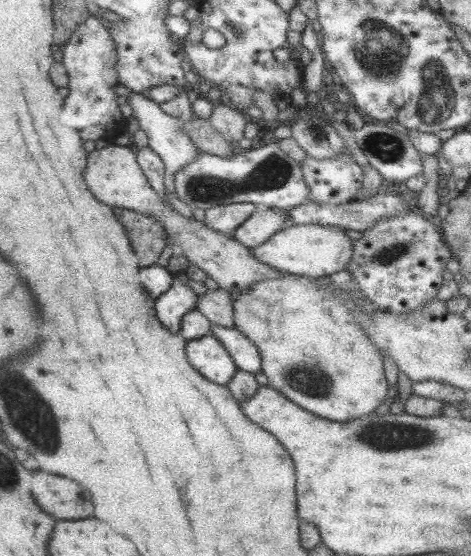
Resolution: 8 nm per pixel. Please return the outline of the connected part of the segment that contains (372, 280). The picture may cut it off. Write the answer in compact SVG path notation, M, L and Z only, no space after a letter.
M415 209L408 210L403 215L374 222L370 228L361 232L360 238L351 242L352 252L343 269L352 273L361 294L375 308L390 314L404 314L435 299L436 293L448 276L446 262L451 258L449 246L443 239L438 223L437 220L426 218Z

